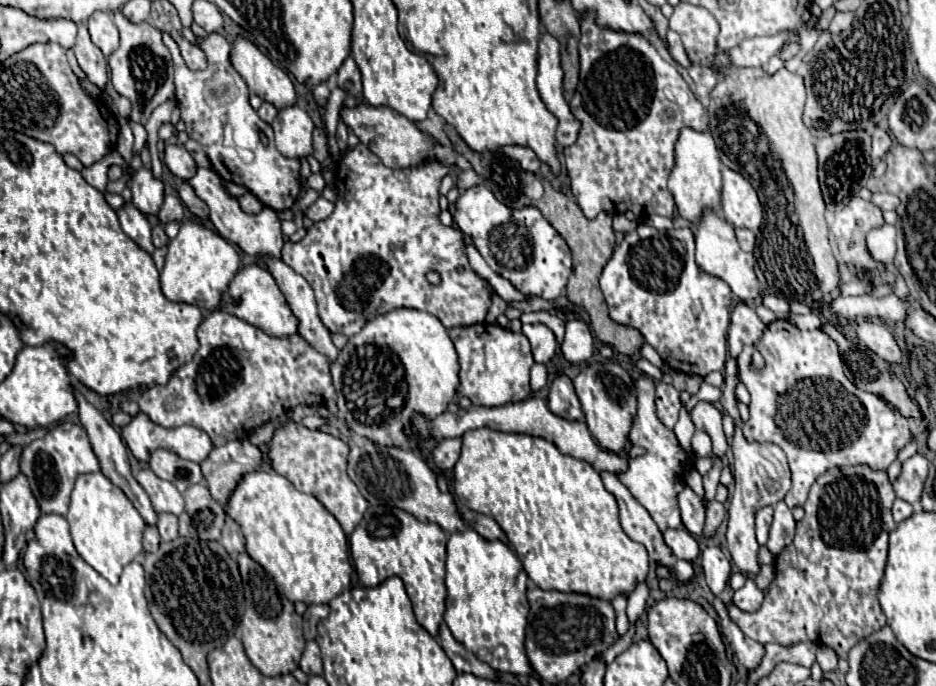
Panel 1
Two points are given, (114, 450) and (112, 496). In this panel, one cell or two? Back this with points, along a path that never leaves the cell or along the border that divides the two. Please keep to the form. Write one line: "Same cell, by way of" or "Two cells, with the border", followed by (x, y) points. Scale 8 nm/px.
Two cells, with the border (100, 470), (107, 479), (111, 480), (111, 483), (121, 488), (121, 491), (133, 503), (135, 509), (139, 511), (139, 515), (144, 520)

